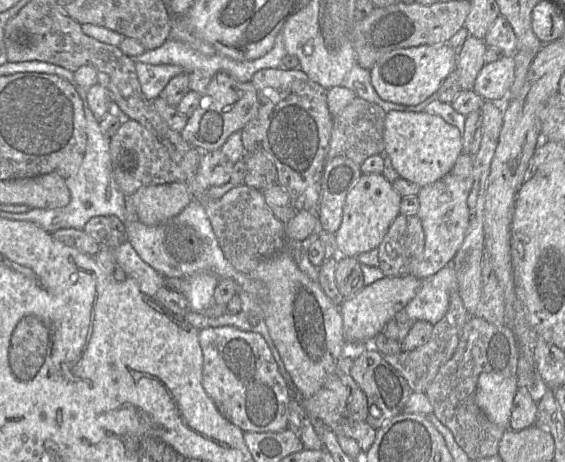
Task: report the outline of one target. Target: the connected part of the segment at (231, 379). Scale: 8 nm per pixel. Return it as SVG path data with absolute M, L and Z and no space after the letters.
M232 326L210 327L199 330L199 343L203 355L202 385L223 417L244 432L280 432L288 428L291 390L259 333L244 332Z

